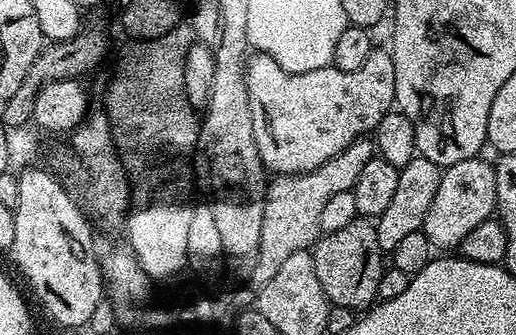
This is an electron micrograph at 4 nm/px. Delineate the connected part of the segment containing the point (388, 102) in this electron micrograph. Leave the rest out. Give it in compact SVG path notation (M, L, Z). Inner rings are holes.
M375 47L367 55L359 71L339 71L332 65L322 69L288 73L279 67L266 53L254 52L245 63L247 99L251 103L251 127L255 127L255 147L259 147L259 159L270 174L290 177L296 173L310 173L335 155L339 155L353 141L372 134L379 119L387 115L395 105L395 63L388 48Z

